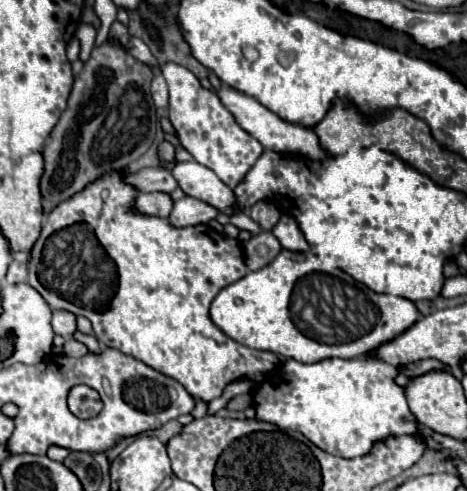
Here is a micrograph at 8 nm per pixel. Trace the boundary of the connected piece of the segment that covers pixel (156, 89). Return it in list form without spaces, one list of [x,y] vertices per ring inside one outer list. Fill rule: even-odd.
[[[162,74],[154,76],[154,80],[152,80],[152,98],[158,108],[168,106],[168,86],[166,86],[166,80]]]

